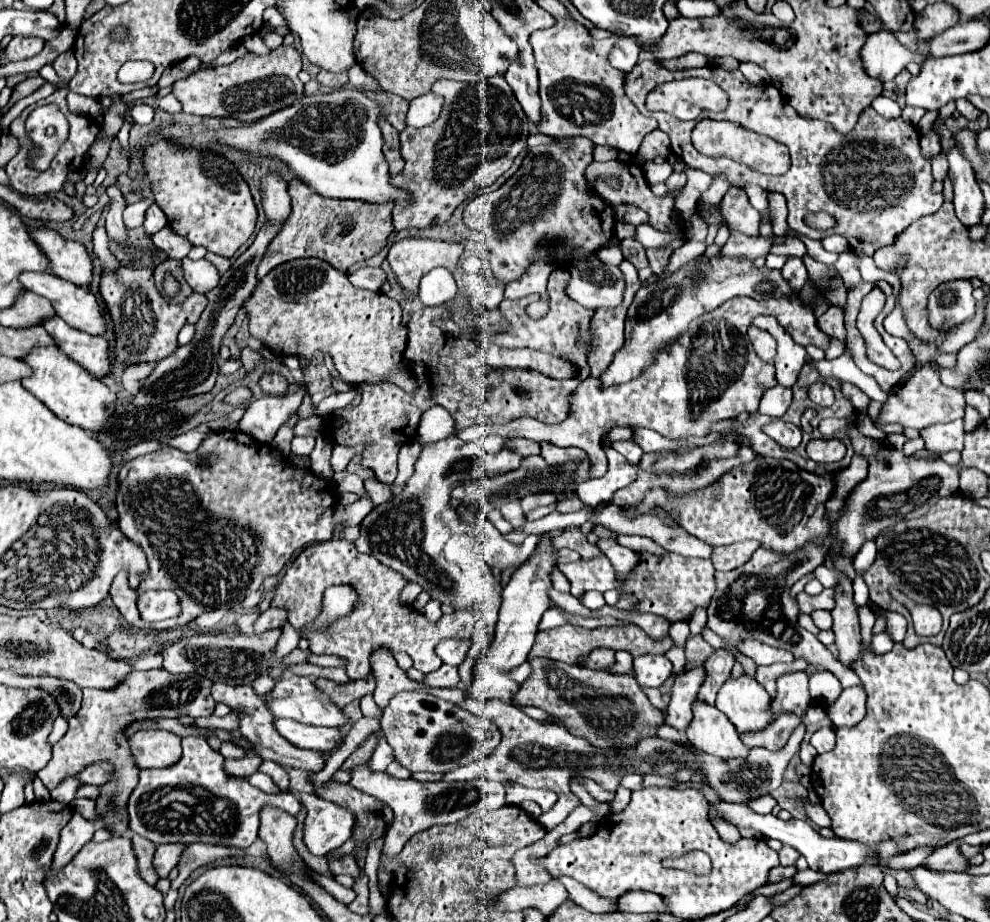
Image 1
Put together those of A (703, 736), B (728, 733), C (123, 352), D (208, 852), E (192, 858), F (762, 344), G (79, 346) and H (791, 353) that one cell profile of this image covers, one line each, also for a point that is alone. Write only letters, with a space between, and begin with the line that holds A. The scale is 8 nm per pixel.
A B
C
D E
F
G
H

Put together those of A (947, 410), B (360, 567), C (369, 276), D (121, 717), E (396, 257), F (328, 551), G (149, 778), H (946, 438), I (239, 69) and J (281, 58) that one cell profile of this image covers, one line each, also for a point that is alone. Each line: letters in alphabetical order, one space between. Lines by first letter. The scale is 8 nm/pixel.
A
B F
C
D
E
G
H
I J

